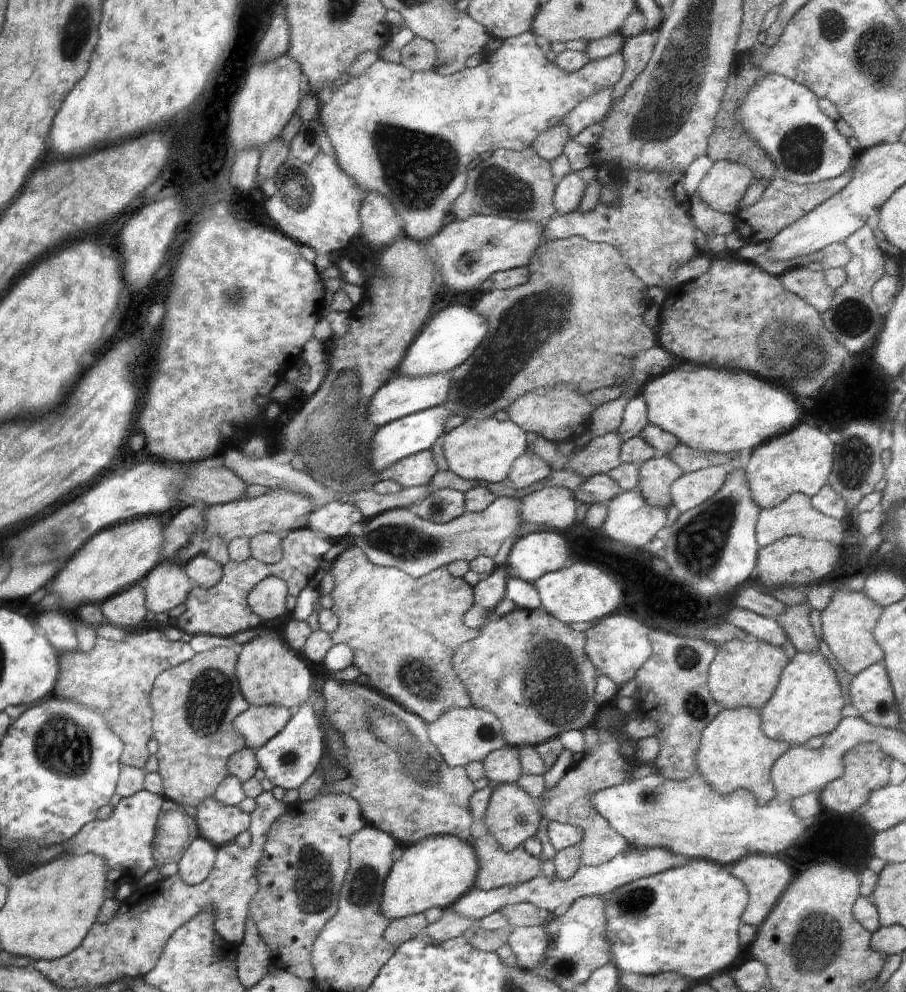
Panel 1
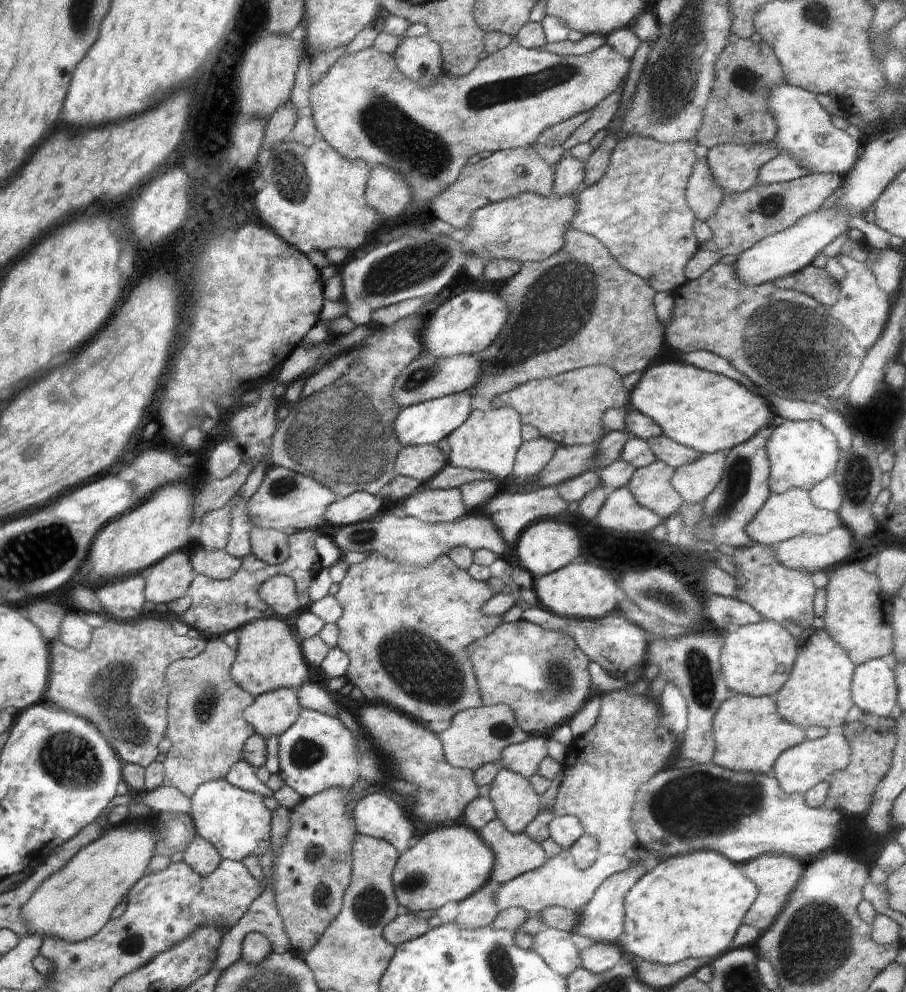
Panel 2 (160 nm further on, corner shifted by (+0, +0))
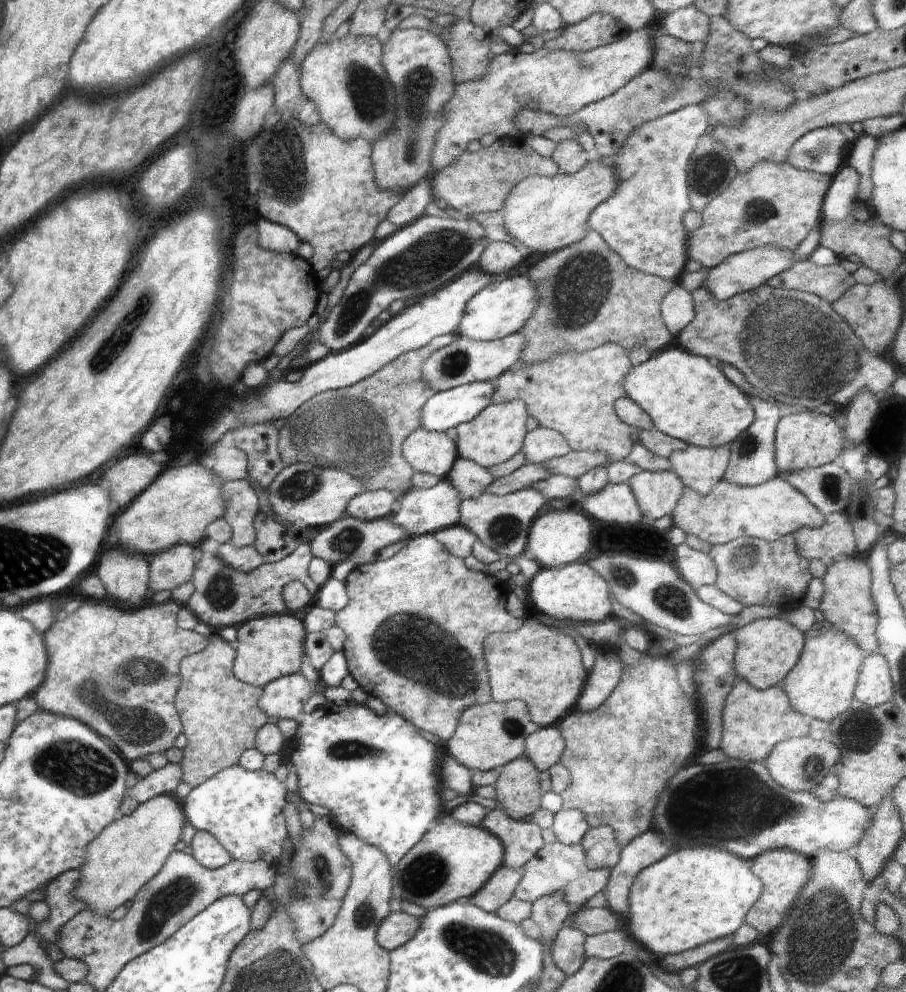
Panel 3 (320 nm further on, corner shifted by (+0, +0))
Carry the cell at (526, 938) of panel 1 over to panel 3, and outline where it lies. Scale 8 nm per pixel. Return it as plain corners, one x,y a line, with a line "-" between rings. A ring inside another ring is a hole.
564,926
551,944
551,957
556,966
567,976
574,974
585,961
585,938
587,936
572,926

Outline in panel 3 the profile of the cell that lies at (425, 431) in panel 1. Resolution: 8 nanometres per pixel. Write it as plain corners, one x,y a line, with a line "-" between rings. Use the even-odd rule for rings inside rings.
497,380
466,383
438,391
422,408
423,429
445,432
468,422
494,402

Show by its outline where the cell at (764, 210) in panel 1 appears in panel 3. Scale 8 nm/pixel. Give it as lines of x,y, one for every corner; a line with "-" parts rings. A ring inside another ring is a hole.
760,161
750,171
737,173
728,185
702,211
702,224
688,235
688,256
706,269
727,256
758,247
794,251
822,221
822,203
832,177
799,169
790,163

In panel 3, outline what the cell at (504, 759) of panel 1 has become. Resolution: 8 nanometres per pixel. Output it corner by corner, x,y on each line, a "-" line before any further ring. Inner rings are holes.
556,726
539,728
526,740
524,756
540,771
549,771
552,765
560,763
564,746
564,738

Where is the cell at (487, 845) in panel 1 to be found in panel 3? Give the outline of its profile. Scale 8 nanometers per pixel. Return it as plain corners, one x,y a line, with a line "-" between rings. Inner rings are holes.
500,806
489,810
480,826
496,835
506,848
505,865
510,868
522,867
548,844
548,836
544,836
544,827
530,818
516,819
508,815

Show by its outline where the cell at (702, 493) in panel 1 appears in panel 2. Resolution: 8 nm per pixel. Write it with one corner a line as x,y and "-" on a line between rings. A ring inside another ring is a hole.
726,452
701,454
699,459
675,469
673,487
687,503
704,501
726,472

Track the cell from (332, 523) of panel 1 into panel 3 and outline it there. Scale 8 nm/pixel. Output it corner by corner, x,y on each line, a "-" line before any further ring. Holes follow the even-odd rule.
384,489
366,491
354,498
348,506
348,516
363,521
391,517
396,509
395,496

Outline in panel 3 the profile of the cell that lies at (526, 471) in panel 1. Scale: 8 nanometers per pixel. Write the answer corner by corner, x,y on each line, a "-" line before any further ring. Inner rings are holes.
539,426
526,434
522,450
524,450
529,463
542,465
543,462
551,458
568,454
571,448
560,432

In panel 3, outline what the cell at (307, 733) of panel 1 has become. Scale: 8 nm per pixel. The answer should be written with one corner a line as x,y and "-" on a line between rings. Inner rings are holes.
322,703
315,711
296,716
296,748
290,760
297,770
297,791
307,804
318,804
331,811
329,817
344,833
352,833
364,844
381,849
392,868
428,832
428,826
442,810
440,802
440,750
420,736
420,730
392,708
376,716
368,706

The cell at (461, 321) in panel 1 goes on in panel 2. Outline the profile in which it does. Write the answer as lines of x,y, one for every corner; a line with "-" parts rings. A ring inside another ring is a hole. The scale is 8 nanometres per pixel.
492,290
462,292
454,298
448,298
446,304
434,312
434,316
426,324
426,330
422,332
424,350
437,357
482,352
494,344
496,336
507,323
508,308
509,304
503,296

